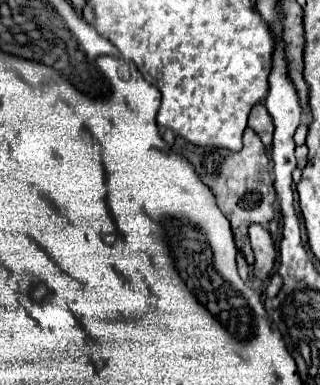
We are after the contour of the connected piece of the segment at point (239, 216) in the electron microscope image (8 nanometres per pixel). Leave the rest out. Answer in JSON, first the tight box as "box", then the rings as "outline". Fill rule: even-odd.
{"box":[172,131,274,265],"outline":[[[244,131],[244,147],[240,151],[226,151],[226,149],[204,149],[204,147],[194,147],[182,137],[176,137],[176,143],[172,145],[174,153],[180,153],[186,157],[198,177],[208,185],[216,197],[218,209],[224,213],[224,217],[230,221],[236,247],[244,253],[248,265],[254,263],[254,255],[248,243],[248,227],[252,223],[268,225],[268,221],[274,217],[274,187],[272,187],[272,161],[266,155],[266,147],[262,145],[260,137],[252,131]]]}

